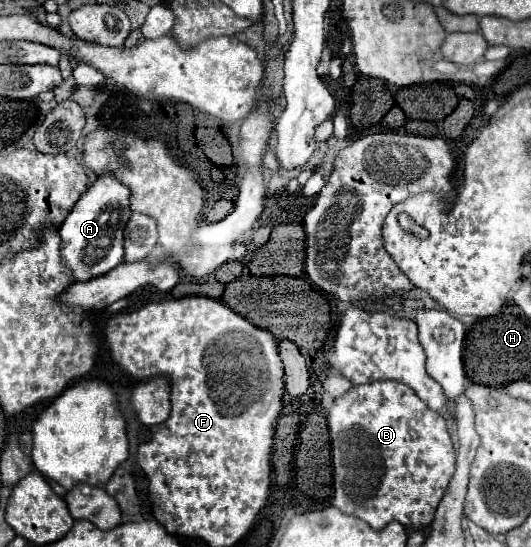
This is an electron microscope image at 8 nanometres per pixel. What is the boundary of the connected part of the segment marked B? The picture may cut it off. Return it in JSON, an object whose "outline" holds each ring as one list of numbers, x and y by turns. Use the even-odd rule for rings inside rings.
{"outline":[[372,381,368,385,356,385,346,395,334,399,334,405,328,411,328,431,336,481,332,497,334,507,366,521,372,529,382,529,390,521,398,521,408,529,428,527,432,523,456,463,454,447,440,413,428,409,404,383]]}

